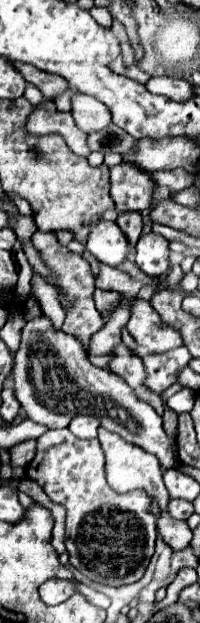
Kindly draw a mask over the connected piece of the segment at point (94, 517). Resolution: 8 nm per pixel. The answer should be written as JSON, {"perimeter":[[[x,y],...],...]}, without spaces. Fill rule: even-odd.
{"perimeter":[[[46,432],[44,436],[38,438],[38,452],[30,462],[30,466],[26,468],[26,474],[28,478],[32,478],[36,484],[42,486],[42,490],[48,494],[52,502],[62,504],[68,510],[66,548],[70,554],[70,564],[76,570],[80,570],[90,580],[106,586],[132,584],[144,576],[146,566],[154,554],[154,542],[156,542],[156,518],[148,512],[152,502],[142,490],[118,494],[108,486],[104,476],[104,452],[96,438],[80,440],[70,434],[62,444],[48,448],[48,432]]]}

